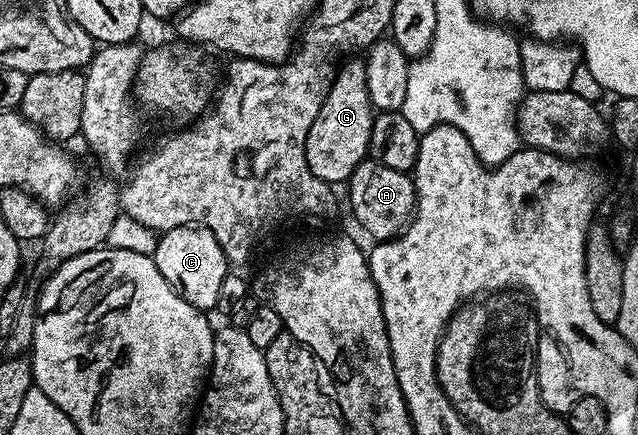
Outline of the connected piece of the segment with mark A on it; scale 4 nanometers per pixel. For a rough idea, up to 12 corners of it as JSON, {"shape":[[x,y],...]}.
{"shape":[[366,158],[349,208],[370,241],[405,231],[417,203],[410,173]]}

